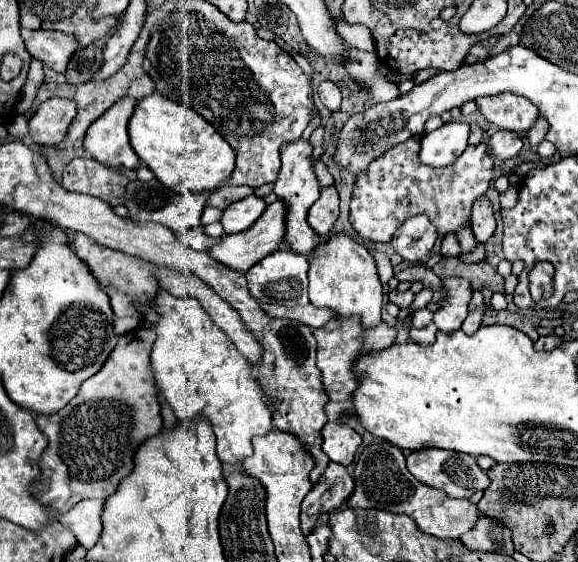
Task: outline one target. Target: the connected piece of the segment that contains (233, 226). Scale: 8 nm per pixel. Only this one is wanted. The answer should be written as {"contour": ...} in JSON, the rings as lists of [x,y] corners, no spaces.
{"contour":[[[252,194],[252,196],[246,196],[244,200],[238,200],[238,202],[230,204],[222,212],[220,222],[226,230],[226,234],[236,234],[236,232],[242,232],[242,230],[250,228],[260,218],[264,208],[266,208],[264,200]]]}

